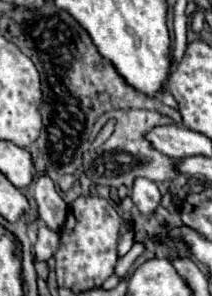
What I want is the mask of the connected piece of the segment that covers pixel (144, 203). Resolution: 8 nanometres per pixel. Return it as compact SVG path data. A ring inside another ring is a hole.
M135 179L133 183L133 189L131 189L131 199L133 203L137 205L137 209L143 213L143 215L153 215L159 207L159 201L161 201L161 193L157 189L157 185L149 179Z

